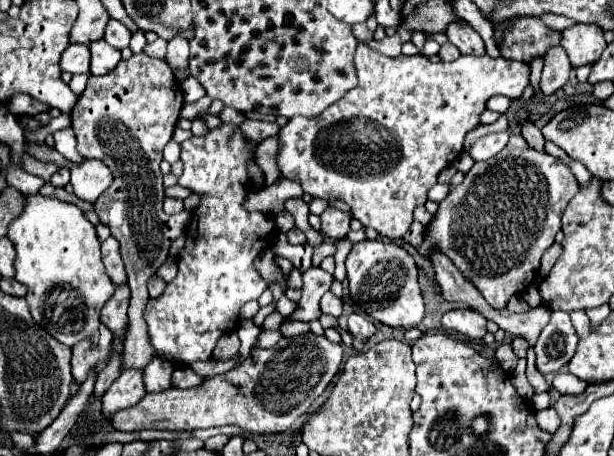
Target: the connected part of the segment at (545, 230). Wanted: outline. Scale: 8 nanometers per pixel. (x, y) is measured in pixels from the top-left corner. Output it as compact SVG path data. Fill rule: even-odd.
M510 135L508 145L496 157L474 163L464 181L456 189L450 189L448 197L440 203L424 243L418 249L428 253L430 247L438 247L452 259L464 277L476 285L488 303L502 309L512 295L522 293L534 281L540 267L540 257L562 229L562 213L576 193L578 181L568 163L546 151L532 149L522 135Z

